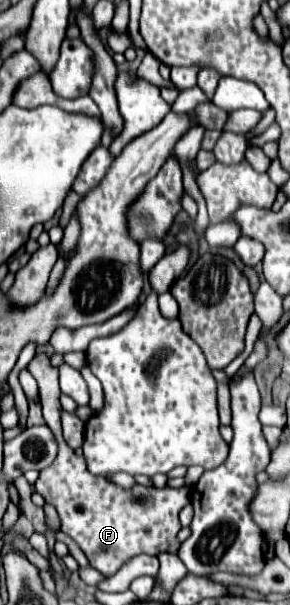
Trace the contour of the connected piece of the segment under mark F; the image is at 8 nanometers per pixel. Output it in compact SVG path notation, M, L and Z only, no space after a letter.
M45 354L35 356L27 368L39 384L43 418L59 444L53 464L39 472L35 488L57 508L61 532L71 536L89 558L91 566L105 576L113 576L129 558L137 554L177 552L177 532L181 530L179 512L185 504L189 504L189 488L145 488L137 484L131 492L127 492L113 482L101 482L101 478L93 478L87 472L85 460L77 456L61 436L63 408L59 402L61 390L57 382L57 368L49 366Z

